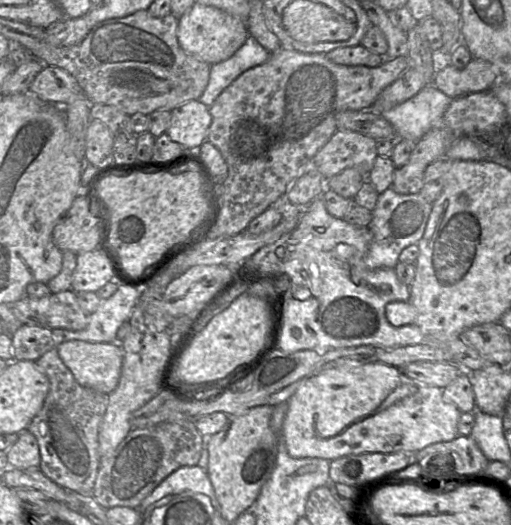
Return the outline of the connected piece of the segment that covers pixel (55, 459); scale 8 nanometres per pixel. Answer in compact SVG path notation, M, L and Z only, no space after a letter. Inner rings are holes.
M56 347L38 358L35 364L49 380L43 406L27 428L38 442L39 469L66 491L90 496L100 464L98 431L108 405L108 395L81 386L59 357Z

